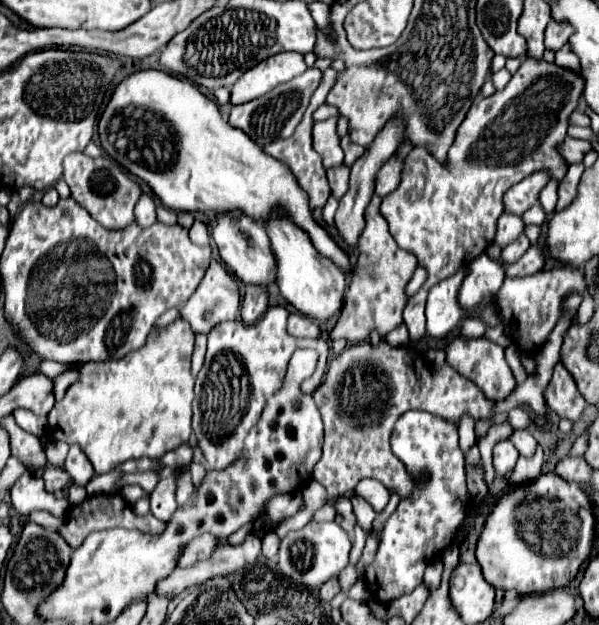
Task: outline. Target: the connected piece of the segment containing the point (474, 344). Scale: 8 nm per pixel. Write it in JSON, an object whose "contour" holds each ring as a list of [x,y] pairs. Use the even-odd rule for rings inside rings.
{"contour":[[[456,335],[446,345],[446,359],[448,359],[448,365],[452,365],[462,377],[468,377],[474,385],[478,385],[478,389],[490,401],[502,401],[516,389],[516,379],[512,375],[510,365],[504,359],[504,349],[494,345],[492,341],[486,341],[484,337],[480,337],[480,339],[462,339],[462,337]]]}

